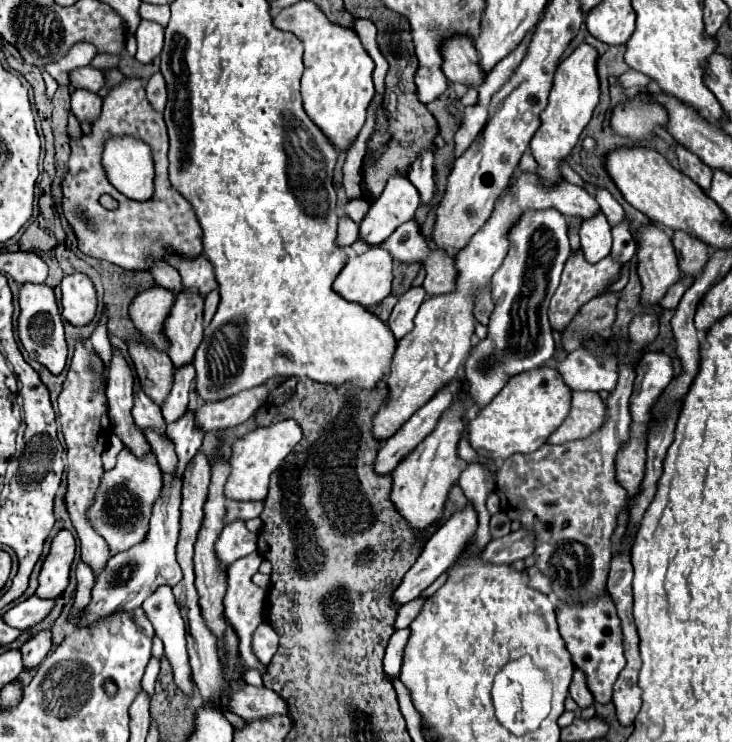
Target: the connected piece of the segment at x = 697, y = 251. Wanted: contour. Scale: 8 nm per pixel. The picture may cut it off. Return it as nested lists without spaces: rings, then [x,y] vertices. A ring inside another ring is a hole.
[[[674,231],[672,235],[674,249],[678,253],[678,267],[682,273],[698,275],[702,273],[706,261],[708,261],[708,245],[694,235],[688,235],[684,231]]]

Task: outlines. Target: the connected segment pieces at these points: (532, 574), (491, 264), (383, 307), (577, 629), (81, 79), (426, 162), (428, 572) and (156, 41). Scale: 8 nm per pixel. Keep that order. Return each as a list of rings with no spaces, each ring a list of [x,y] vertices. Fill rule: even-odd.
[[[530,567],[530,569],[526,569],[526,573],[528,573],[530,585],[534,585],[534,589],[538,589],[538,591],[542,591],[542,593],[546,593],[546,595],[552,591],[550,579],[548,579],[538,567]]]
[[[520,173],[520,177],[514,179],[504,197],[496,203],[496,209],[486,225],[470,239],[468,247],[456,255],[456,291],[450,295],[428,297],[414,319],[414,329],[398,341],[388,377],[388,401],[372,417],[372,435],[376,437],[376,441],[390,439],[416,413],[416,409],[428,403],[428,399],[432,399],[436,391],[444,389],[444,385],[454,381],[458,369],[468,357],[468,351],[472,349],[474,295],[484,285],[490,285],[492,275],[500,267],[500,261],[504,261],[504,253],[508,253],[506,229],[510,229],[512,221],[516,221],[516,217],[520,217],[520,213],[528,209],[556,209],[564,213],[566,219],[580,217],[582,221],[592,219],[600,213],[600,205],[588,191],[566,181],[562,181],[558,187],[546,189],[540,187],[536,173]]]
[[[390,295],[388,299],[384,299],[380,305],[374,305],[374,307],[368,307],[368,311],[372,311],[374,315],[378,315],[384,323],[388,321],[388,317],[390,317],[390,311],[394,309],[394,305],[396,305],[396,301],[398,301],[398,297],[396,295]]]
[[[602,595],[586,603],[556,601],[556,621],[560,637],[564,639],[564,645],[572,657],[572,665],[584,673],[590,693],[598,703],[602,705],[610,703],[614,681],[618,679],[618,673],[626,665],[620,617],[616,613],[612,597]]]
[[[90,65],[86,67],[78,67],[78,69],[72,69],[68,73],[68,79],[70,79],[70,85],[72,87],[82,87],[82,89],[88,89],[92,93],[96,93],[102,85],[104,85],[104,75],[100,69],[94,69]]]
[[[424,149],[408,169],[408,179],[420,191],[422,203],[428,203],[434,195],[434,153]]]
[[[468,503],[464,511],[454,513],[454,515],[430,537],[430,541],[424,545],[420,557],[416,559],[416,563],[414,563],[414,565],[410,567],[410,571],[404,575],[400,587],[392,593],[392,603],[394,603],[396,607],[398,607],[398,605],[402,607],[402,605],[406,605],[408,601],[416,599],[428,585],[432,585],[432,583],[460,557],[460,553],[462,553],[462,549],[466,547],[466,543],[474,537],[476,527],[478,527],[476,509],[472,507],[472,503]]]
[[[140,21],[138,29],[136,29],[136,41],[138,41],[136,59],[140,63],[150,63],[162,51],[164,27],[158,23],[152,23],[152,21]]]

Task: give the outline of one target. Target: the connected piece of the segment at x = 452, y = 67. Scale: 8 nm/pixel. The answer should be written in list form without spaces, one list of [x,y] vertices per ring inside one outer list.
[[[456,35],[448,37],[440,45],[442,55],[442,73],[452,83],[462,83],[470,87],[478,87],[484,83],[484,73],[478,67],[478,53],[472,45],[472,37]]]

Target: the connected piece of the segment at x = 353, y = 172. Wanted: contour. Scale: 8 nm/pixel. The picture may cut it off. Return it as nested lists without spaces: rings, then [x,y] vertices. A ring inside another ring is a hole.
[[[370,105],[368,107],[368,119],[366,125],[362,127],[356,143],[348,149],[346,153],[346,163],[344,163],[344,189],[348,199],[356,199],[362,197],[362,159],[366,155],[366,143],[368,143],[368,135],[374,133],[374,111],[376,107]]]

